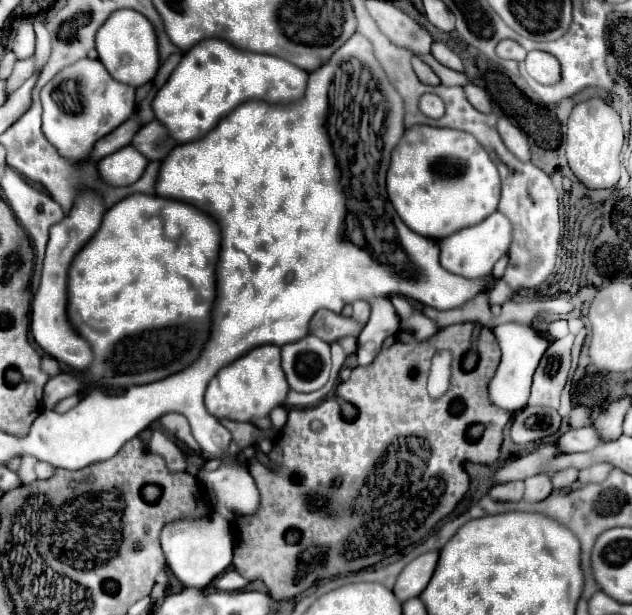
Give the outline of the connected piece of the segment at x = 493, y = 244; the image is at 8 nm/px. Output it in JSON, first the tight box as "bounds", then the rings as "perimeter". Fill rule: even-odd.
{"bounds":[440,212,512,280],"perimeter":[[[494,212],[480,224],[462,228],[462,230],[454,232],[452,236],[440,240],[440,264],[446,270],[454,268],[448,272],[456,272],[458,276],[466,276],[470,280],[484,278],[484,276],[490,276],[494,264],[502,256],[508,254],[510,244],[512,244],[512,224],[510,224],[510,220],[506,220],[506,216],[502,212]],[[460,268],[468,268],[468,274],[464,274],[464,270],[460,270]]]}

